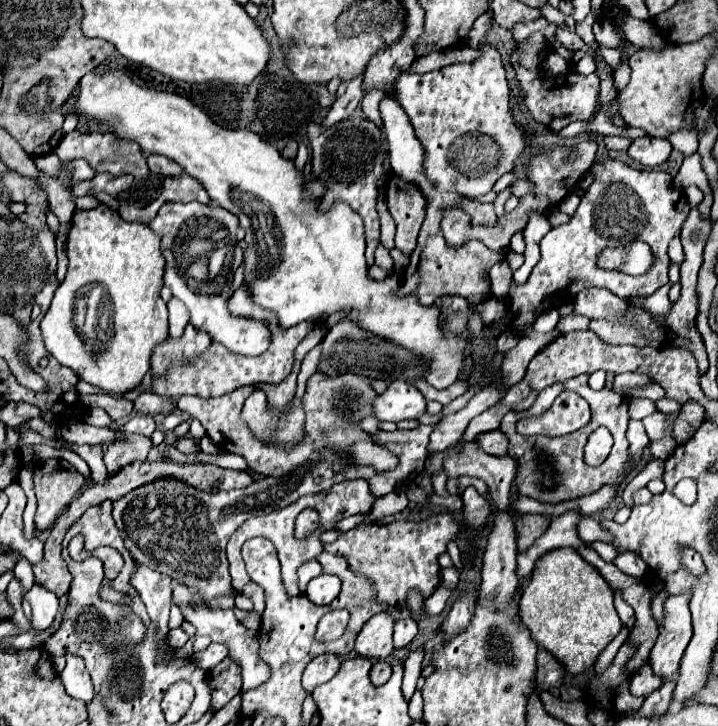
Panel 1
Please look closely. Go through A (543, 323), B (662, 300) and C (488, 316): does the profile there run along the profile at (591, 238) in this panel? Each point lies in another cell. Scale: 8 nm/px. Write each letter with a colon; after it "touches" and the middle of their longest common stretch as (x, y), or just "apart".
A: touches (541, 313)
B: touches (649, 294)
C: touches (504, 312)

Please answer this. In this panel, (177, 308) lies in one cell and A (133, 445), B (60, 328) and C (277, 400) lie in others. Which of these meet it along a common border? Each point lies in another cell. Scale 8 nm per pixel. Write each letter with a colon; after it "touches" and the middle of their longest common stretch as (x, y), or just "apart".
A: apart
B: touches (167, 319)
C: apart

